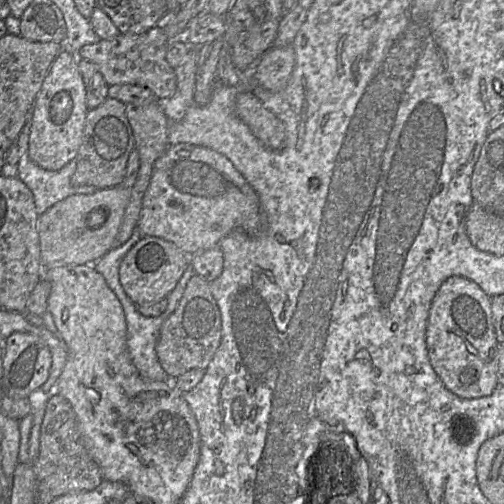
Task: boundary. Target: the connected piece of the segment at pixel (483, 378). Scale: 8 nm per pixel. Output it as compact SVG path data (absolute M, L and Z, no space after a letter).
M451 276L441 284L430 306L425 340L433 370L456 396L464 399L488 396L498 385L498 341L491 298L475 282Z

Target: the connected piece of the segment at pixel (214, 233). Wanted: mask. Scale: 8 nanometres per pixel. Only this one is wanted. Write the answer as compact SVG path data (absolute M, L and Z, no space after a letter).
M181 143L169 145L155 162L149 186L143 196L138 228L143 236L162 238L193 256L219 246L221 240L232 231L258 234L262 224L263 213L258 194L233 163L212 149Z

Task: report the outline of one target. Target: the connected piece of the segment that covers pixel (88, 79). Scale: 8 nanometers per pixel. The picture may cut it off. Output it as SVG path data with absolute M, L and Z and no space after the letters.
M80 58L78 68L86 88L87 106L89 109L100 106L108 97L113 96L117 87L110 87L106 83L103 75L94 63Z

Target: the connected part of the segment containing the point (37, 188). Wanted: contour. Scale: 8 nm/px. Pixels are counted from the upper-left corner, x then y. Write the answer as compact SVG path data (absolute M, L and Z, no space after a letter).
M32 120L26 121L16 141L21 154L17 164L17 177L31 190L39 215L73 194L92 194L99 190L94 186L73 186L71 184L71 177L76 170L75 159L56 171L36 165L29 155L31 126Z

